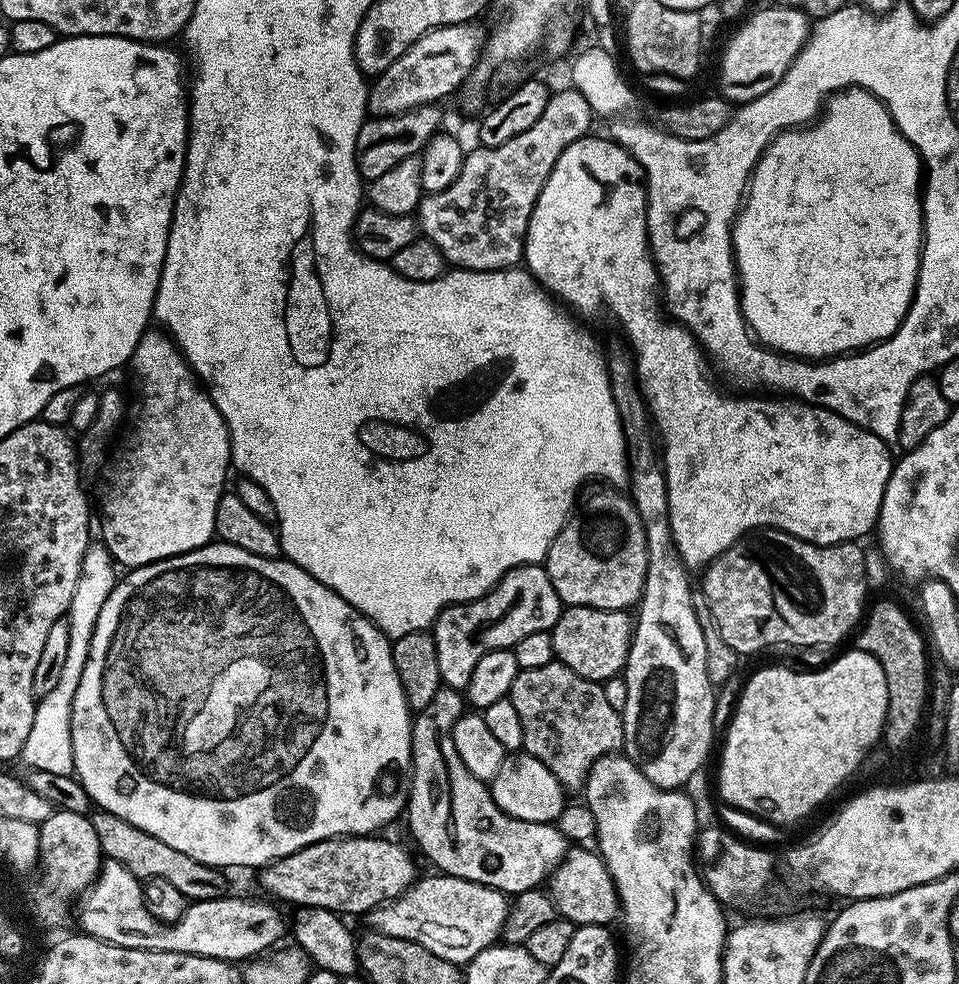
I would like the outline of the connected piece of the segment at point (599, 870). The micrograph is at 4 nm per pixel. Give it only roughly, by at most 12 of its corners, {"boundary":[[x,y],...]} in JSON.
{"boundary":[[576,846],[550,877],[563,919],[611,925],[620,899],[599,851]]}

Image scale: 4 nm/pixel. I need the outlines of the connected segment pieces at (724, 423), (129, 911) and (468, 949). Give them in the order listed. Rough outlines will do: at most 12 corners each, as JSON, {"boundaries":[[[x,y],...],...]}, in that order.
{"boundaries":[[[589,134],[523,263],[605,304],[662,437],[689,569],[753,530],[877,527],[893,449],[829,408],[727,396],[666,318],[644,170]],[[105,859],[79,897],[87,935],[248,962],[281,943],[271,899],[194,900],[176,920]],[[417,879],[367,927],[457,966],[501,939],[509,897]]]}

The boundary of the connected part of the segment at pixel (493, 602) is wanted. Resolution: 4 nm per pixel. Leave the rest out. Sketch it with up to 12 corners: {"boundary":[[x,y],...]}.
{"boundary":[[547,567],[511,568],[430,631],[443,687],[467,689],[482,654],[551,632]]}

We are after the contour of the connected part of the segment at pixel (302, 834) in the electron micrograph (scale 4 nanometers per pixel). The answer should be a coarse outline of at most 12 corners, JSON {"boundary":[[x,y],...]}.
{"boundary":[[291,560],[133,568],[97,809],[259,870],[401,819],[389,637]]}

